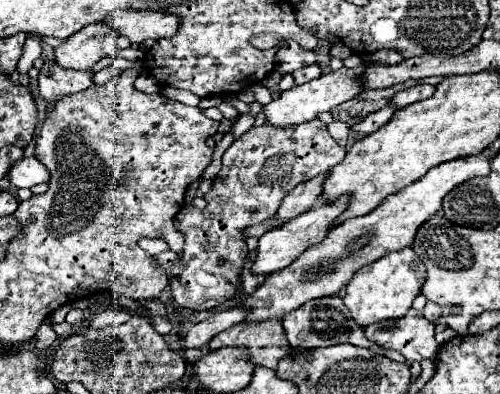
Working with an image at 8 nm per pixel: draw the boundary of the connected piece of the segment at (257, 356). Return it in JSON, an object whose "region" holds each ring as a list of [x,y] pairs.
{"region":[[[281,320],[263,322],[263,326],[231,326],[209,342],[211,350],[219,350],[223,346],[245,346],[253,364],[261,364],[271,370],[275,370],[279,358],[291,352]]]}

